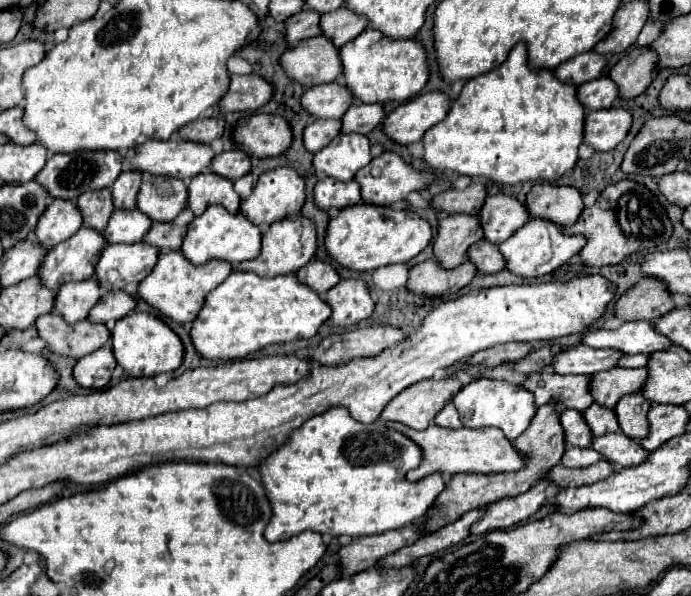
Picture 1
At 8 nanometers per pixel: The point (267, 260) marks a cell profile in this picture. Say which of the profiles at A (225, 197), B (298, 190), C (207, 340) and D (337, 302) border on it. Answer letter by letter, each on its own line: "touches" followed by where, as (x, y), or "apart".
A: apart
B: touches (282, 219)
C: touches (264, 275)
D: apart

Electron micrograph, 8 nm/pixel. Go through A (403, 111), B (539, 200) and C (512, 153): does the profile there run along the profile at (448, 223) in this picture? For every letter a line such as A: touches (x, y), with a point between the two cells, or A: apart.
A: apart
B: apart
C: apart

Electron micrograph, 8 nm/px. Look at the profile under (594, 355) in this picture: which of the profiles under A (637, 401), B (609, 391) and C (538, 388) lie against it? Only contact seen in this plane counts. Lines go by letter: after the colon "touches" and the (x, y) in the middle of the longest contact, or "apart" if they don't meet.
A: apart
B: touches (602, 371)
C: touches (567, 374)

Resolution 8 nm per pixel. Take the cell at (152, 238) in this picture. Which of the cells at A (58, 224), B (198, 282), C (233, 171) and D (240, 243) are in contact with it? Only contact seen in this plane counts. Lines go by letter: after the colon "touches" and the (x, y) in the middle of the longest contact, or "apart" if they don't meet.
A: apart
B: touches (171, 249)
C: apart
D: touches (183, 239)

